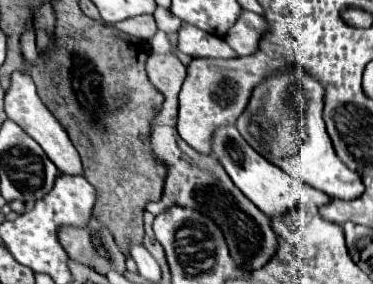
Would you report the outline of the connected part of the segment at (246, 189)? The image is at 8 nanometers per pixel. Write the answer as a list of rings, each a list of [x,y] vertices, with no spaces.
[[[223,125],[215,131],[215,135],[213,135],[213,155],[223,165],[223,169],[231,177],[231,181],[241,189],[241,193],[247,199],[251,199],[269,217],[279,217],[293,207],[306,207],[317,217],[322,217],[319,208],[321,205],[329,203],[329,197],[323,191],[317,191],[317,189],[305,185],[305,183],[301,183],[299,179],[293,179],[291,175],[287,175],[285,171],[281,171],[273,163],[269,163],[263,155],[259,155],[241,137],[241,133],[237,131],[235,125]]]

